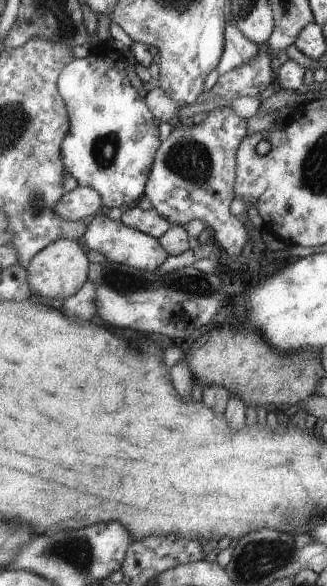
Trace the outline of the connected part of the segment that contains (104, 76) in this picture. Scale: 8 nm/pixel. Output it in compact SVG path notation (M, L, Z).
M108 45L92 48L87 57L75 58L63 67L57 79L57 90L67 106L69 129L61 143L61 162L67 173L70 173L79 186L89 186L99 192L102 205L126 208L129 203L141 198L146 191L150 171L157 157L158 147L162 141L160 131L153 122L154 114L145 105L146 101L131 87L131 81L125 71L121 53L112 50Z

